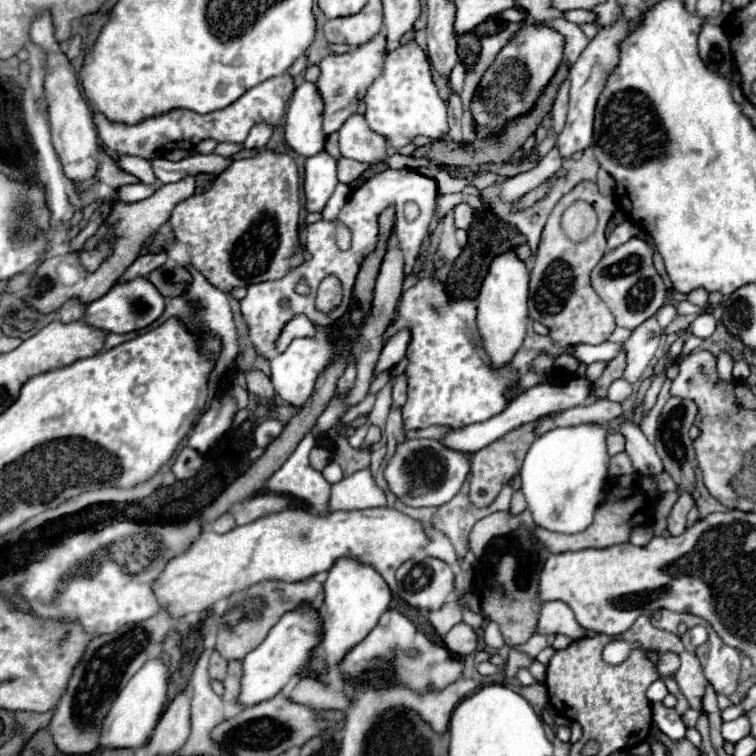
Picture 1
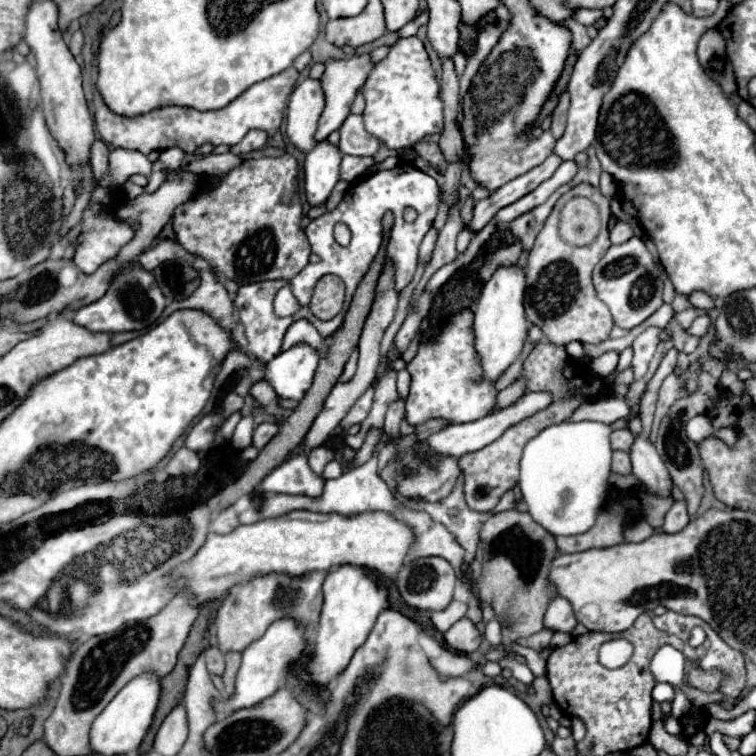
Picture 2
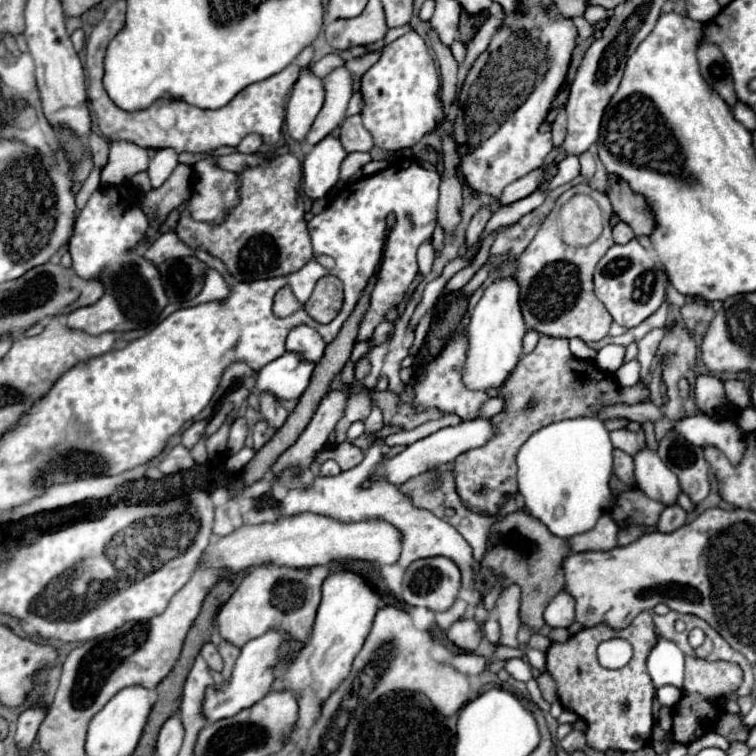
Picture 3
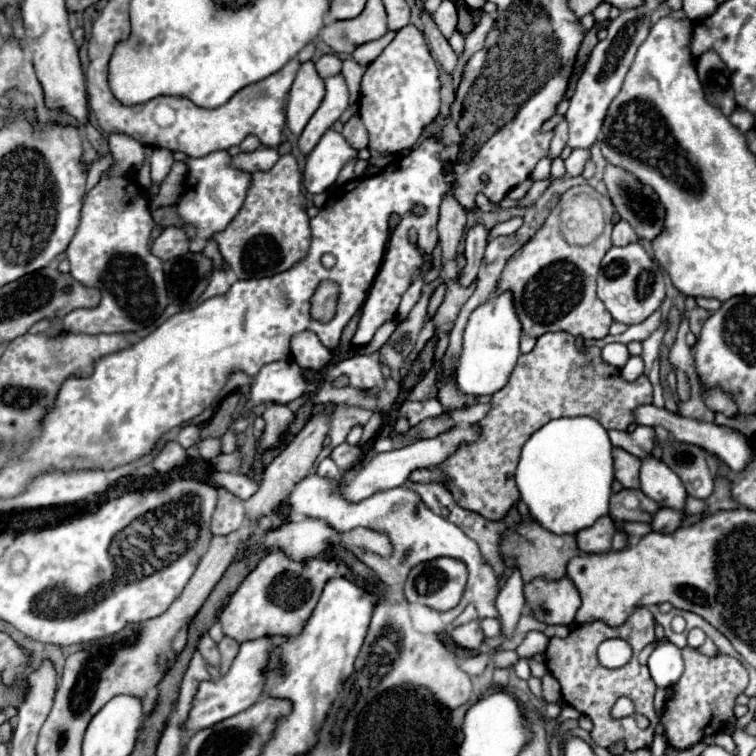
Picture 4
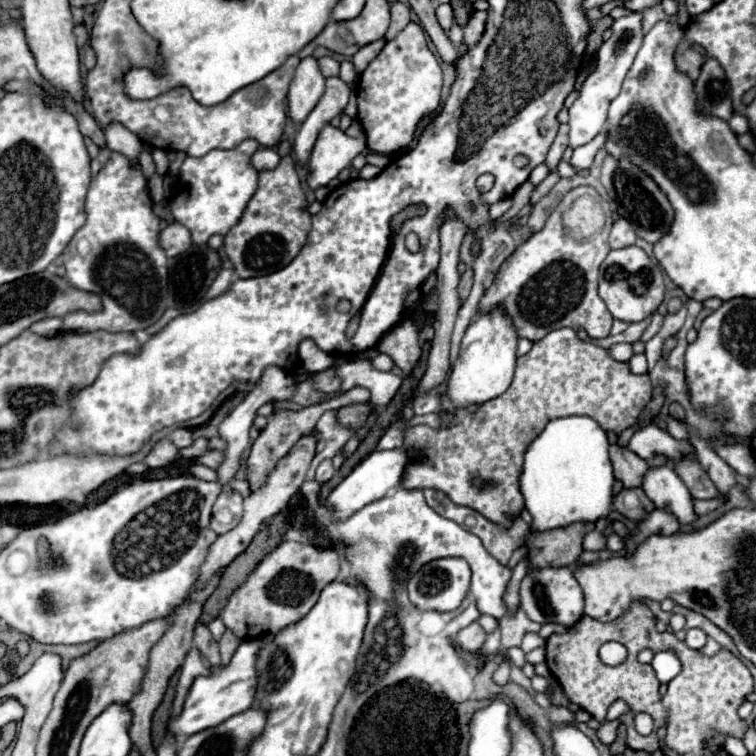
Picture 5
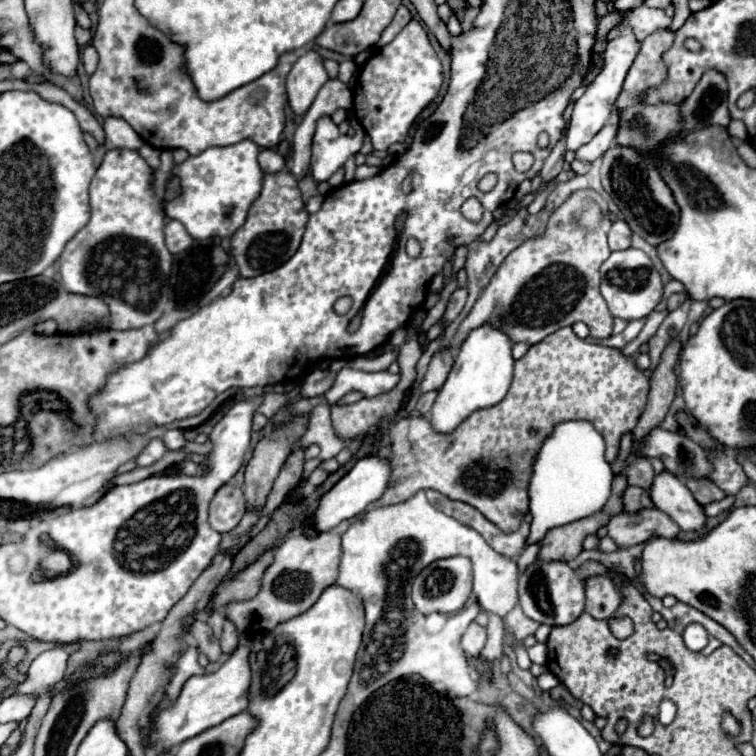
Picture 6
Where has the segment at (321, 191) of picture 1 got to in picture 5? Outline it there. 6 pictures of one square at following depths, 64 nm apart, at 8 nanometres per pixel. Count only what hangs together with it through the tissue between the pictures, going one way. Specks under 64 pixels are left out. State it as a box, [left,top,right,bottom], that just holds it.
[308,124,366,190]

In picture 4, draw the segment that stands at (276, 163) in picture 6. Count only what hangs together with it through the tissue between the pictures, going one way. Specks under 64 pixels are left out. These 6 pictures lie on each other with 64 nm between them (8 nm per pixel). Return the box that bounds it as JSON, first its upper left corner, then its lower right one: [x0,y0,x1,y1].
[232,148,280,172]

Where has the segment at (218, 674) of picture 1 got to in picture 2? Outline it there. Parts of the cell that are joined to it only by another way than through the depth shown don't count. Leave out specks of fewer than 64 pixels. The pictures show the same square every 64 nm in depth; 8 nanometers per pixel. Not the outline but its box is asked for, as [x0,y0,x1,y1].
[204,646,224,676]

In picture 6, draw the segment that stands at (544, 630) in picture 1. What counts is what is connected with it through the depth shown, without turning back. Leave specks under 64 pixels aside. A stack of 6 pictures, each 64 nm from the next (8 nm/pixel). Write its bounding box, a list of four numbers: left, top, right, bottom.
[518,558,584,626]

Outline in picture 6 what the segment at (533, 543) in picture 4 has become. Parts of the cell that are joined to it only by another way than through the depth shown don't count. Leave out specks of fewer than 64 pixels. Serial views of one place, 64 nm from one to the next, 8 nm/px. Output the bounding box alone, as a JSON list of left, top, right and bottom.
[540,474,628,562]

